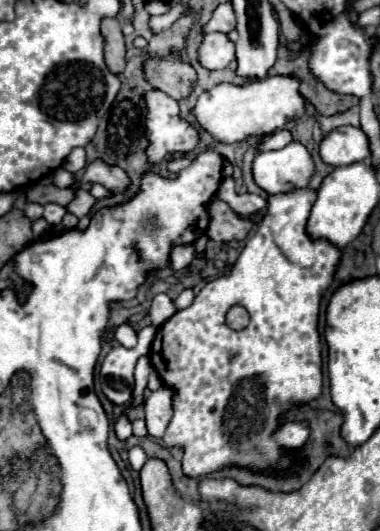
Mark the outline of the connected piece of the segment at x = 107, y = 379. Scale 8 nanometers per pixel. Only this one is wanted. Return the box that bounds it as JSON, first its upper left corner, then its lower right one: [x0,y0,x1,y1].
[100,326,156,404]

